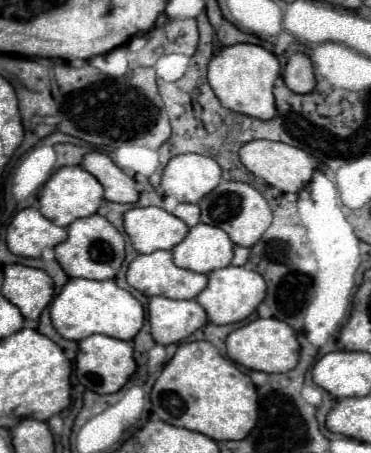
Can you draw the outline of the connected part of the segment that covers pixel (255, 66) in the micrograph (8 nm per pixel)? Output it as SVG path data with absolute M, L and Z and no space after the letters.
M238 43L232 47L224 47L208 63L208 83L212 85L220 103L230 111L250 115L262 121L276 117L276 103L272 89L278 77L280 77L278 59L260 45Z

